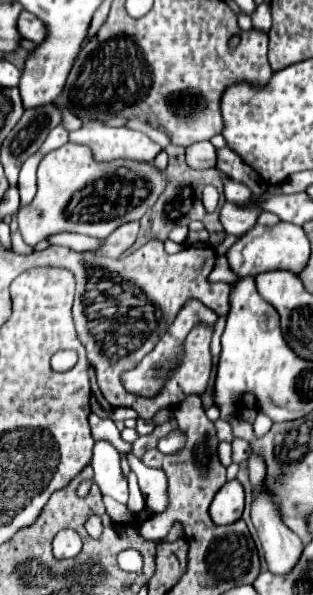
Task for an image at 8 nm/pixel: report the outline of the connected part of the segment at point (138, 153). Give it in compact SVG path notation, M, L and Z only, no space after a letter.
M88 120L80 130L70 132L70 142L88 146L98 162L112 162L120 158L152 162L162 150L142 132L128 128L110 128L96 120Z

